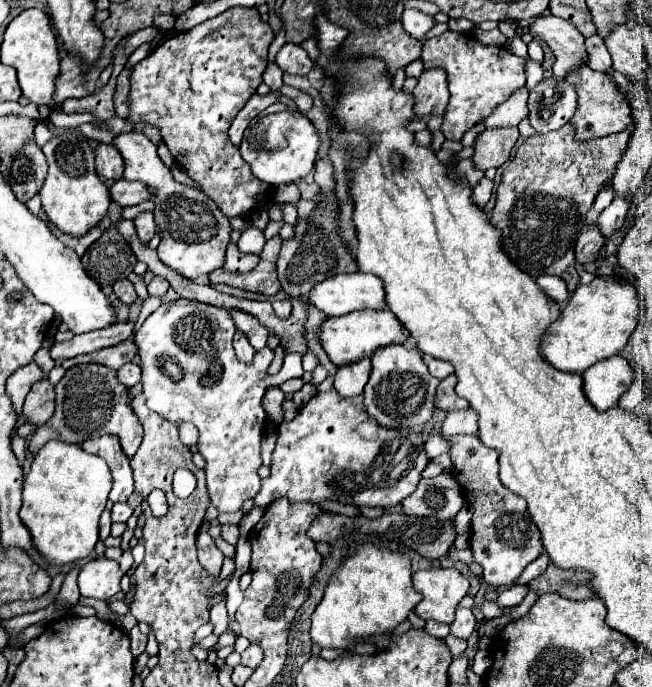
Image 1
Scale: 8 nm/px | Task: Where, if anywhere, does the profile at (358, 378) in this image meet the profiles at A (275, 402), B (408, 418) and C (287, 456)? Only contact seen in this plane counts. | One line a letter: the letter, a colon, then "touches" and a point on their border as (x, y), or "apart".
A: apart
B: touches (369, 375)
C: touches (345, 397)

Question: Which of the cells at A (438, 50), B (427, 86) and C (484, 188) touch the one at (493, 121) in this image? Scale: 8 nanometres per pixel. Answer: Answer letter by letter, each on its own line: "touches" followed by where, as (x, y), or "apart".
A: touches (502, 101)
B: apart
C: apart

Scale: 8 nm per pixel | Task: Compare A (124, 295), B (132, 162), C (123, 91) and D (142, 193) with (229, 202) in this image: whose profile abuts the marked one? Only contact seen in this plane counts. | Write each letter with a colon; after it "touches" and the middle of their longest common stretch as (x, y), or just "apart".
A: apart
B: touches (215, 202)
C: touches (129, 92)
D: apart

